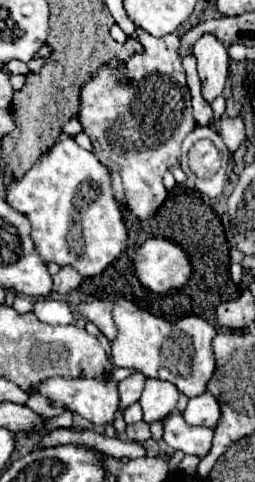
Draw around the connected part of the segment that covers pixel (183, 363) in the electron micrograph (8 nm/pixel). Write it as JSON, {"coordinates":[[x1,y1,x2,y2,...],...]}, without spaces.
{"coordinates":[[128,298,114,302,112,318,118,328,118,336,110,342,112,364,142,372,146,378,158,378,172,382,182,394,198,396,206,392,206,382,214,374,216,362,212,352,212,338,216,330,200,316,186,316,177,322,168,322,156,316]]}

